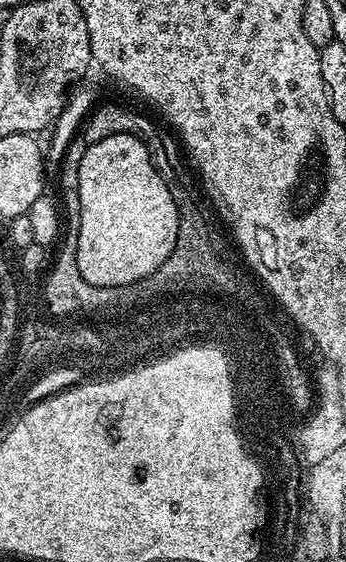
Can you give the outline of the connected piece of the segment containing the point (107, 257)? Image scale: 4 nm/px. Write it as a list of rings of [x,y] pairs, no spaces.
[[[112,134],[103,140],[99,140],[99,144],[91,144],[83,152],[81,163],[79,164],[78,176],[78,194],[85,202],[85,216],[82,223],[79,224],[79,264],[78,270],[85,280],[92,283],[93,286],[126,286],[132,282],[143,280],[147,276],[151,276],[151,272],[155,272],[161,267],[157,259],[158,253],[165,250],[168,245],[177,239],[177,231],[180,224],[175,222],[175,216],[172,215],[172,205],[167,204],[171,199],[169,186],[163,180],[161,172],[155,168],[155,164],[149,155],[150,147],[136,134]]]

